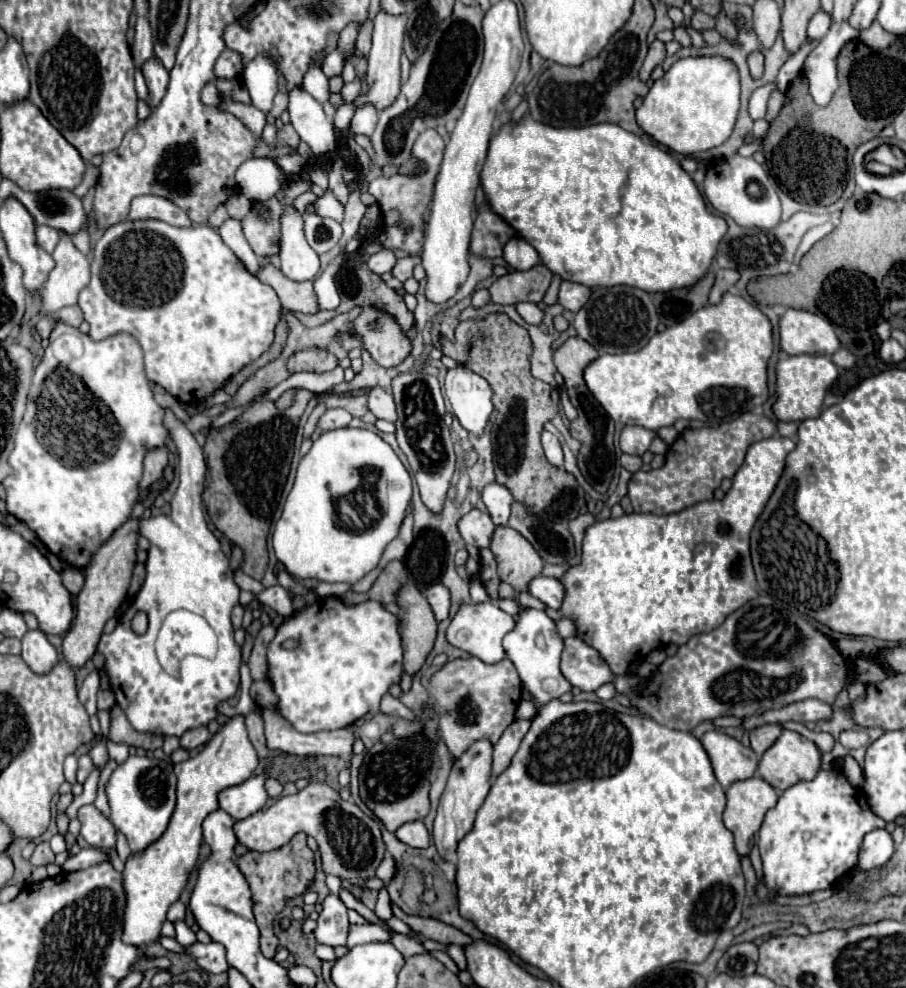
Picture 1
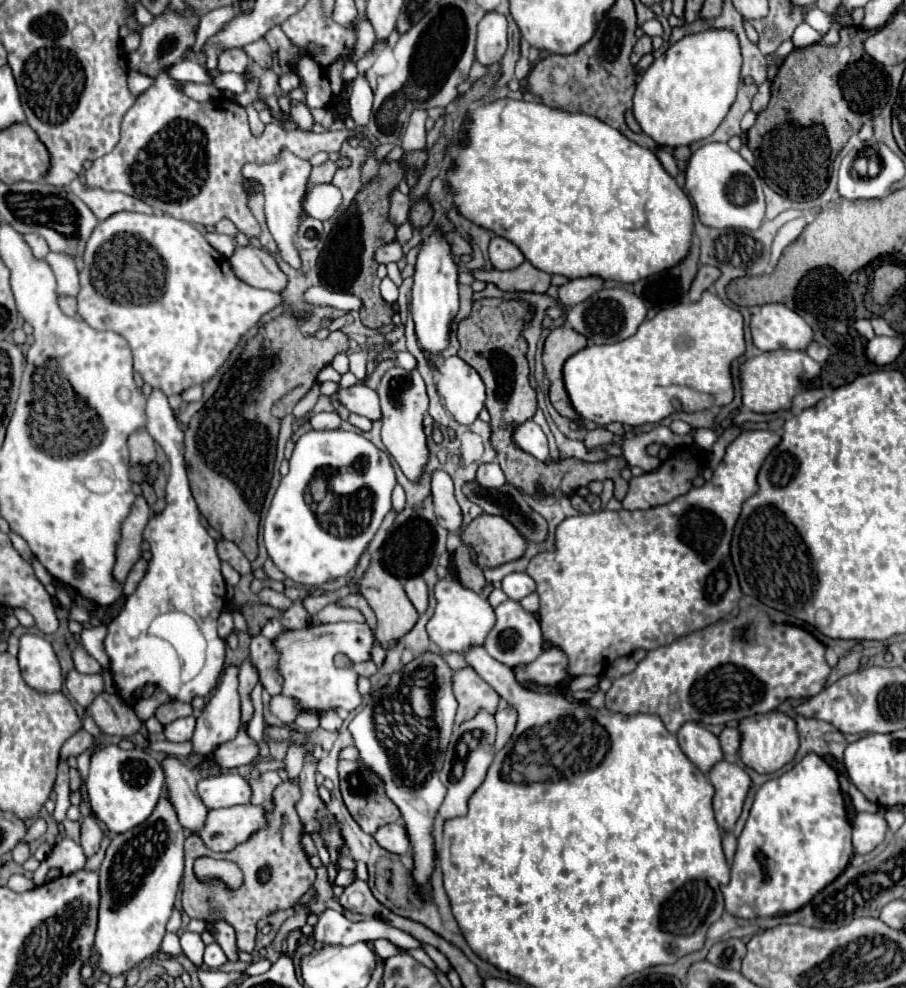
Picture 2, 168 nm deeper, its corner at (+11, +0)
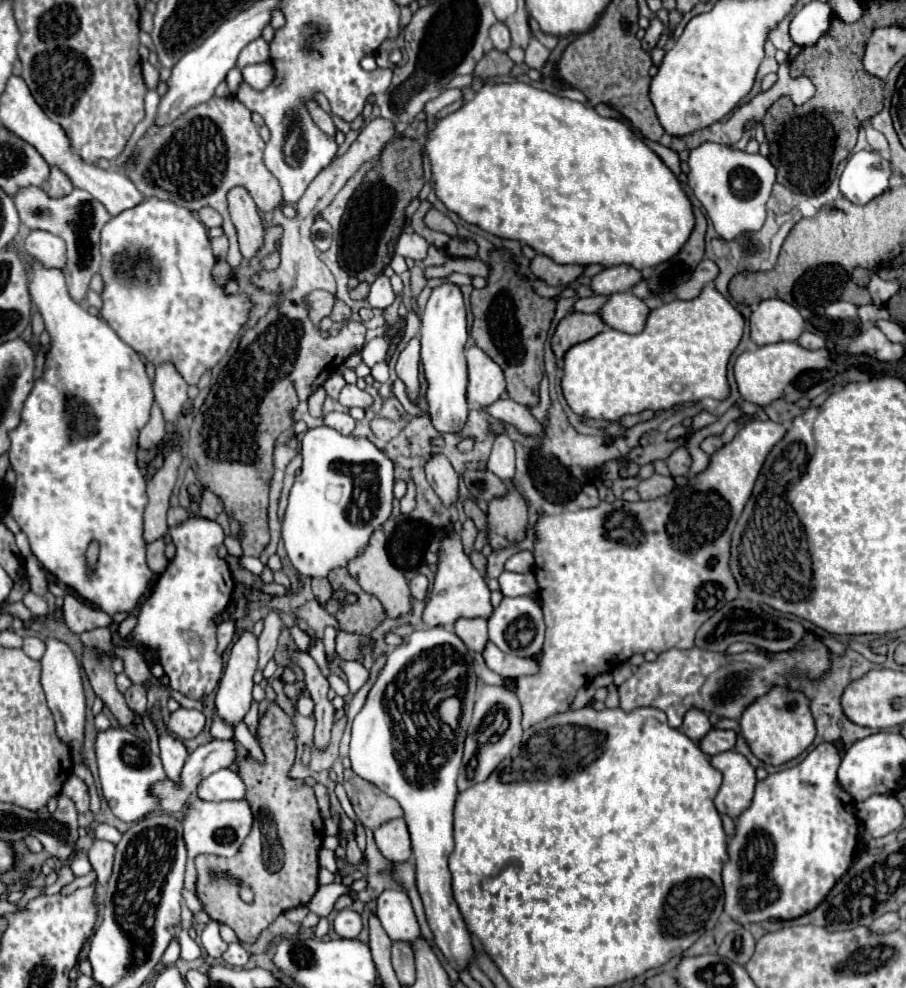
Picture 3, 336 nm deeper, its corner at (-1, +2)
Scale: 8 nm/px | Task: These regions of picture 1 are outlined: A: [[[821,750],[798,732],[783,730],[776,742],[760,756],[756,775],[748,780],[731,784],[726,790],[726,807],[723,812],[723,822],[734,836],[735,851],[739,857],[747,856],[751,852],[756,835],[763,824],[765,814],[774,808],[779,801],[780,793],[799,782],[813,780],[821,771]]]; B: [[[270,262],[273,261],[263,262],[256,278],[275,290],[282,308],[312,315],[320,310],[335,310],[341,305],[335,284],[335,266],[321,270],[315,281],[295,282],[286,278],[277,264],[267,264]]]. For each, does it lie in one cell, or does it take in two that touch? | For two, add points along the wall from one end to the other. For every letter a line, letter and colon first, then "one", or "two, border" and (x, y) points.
A: two, border (756, 775), (762, 777), (779, 793)
B: two, border (312, 281), (311, 283), (320, 309)

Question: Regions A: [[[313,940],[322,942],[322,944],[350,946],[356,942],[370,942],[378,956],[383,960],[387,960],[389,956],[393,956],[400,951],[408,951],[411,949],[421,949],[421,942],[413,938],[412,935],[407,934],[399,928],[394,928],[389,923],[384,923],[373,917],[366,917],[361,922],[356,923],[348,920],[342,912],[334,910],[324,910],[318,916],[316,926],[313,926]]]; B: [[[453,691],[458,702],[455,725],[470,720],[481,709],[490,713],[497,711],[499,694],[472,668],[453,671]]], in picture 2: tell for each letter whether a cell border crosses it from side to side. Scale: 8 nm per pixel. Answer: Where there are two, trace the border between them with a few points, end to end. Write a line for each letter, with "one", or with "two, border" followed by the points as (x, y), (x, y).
A: two, border (372, 941), (379, 938), (389, 939), (401, 950)
B: one

